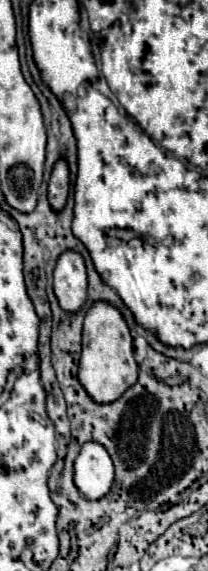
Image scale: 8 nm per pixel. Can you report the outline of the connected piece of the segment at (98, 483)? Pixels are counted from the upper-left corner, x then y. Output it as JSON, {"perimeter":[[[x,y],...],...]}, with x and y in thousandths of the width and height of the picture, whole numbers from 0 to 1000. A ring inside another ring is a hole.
{"perimeter":[[[418,774],[361,806],[351,844],[418,876],[486,876],[543,848],[543,809],[466,774]]]}

